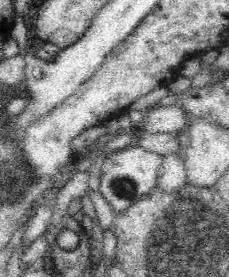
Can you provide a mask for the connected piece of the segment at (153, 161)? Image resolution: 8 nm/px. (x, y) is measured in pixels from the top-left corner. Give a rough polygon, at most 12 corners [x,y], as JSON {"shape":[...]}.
{"shape":[[105,153],[98,191],[122,212],[156,187],[163,155]]}

